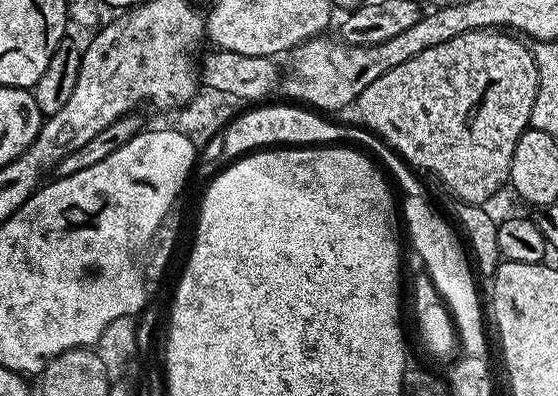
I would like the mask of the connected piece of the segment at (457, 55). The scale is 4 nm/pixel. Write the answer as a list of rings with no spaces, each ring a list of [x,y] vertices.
[[[474,29],[464,35],[456,35],[456,39],[448,39],[448,43],[440,43],[440,47],[428,47],[428,51],[420,51],[413,59],[408,59],[408,63],[400,63],[400,67],[392,67],[385,75],[380,75],[380,79],[375,79],[373,83],[364,87],[364,91],[358,96],[356,110],[362,116],[362,121],[371,134],[383,137],[396,152],[399,153],[403,162],[415,165],[418,169],[427,169],[430,173],[435,173],[452,192],[458,196],[459,202],[467,205],[485,206],[486,200],[497,191],[503,184],[510,180],[510,168],[512,167],[512,151],[516,151],[516,143],[520,139],[522,132],[530,125],[532,115],[532,103],[536,103],[536,87],[538,86],[538,68],[534,62],[534,54],[529,48],[525,49],[521,45],[523,42],[517,36],[506,31],[491,31],[488,29]]]

